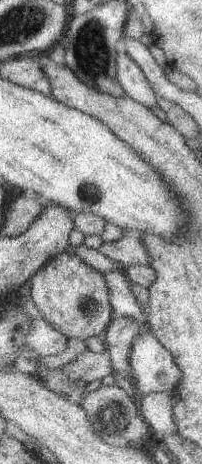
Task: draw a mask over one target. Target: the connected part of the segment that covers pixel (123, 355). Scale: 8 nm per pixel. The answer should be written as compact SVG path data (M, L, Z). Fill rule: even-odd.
M119 316L110 322L105 331L105 345L112 367L120 377L130 381L133 377L129 363L131 345L139 335L139 325L135 321Z

